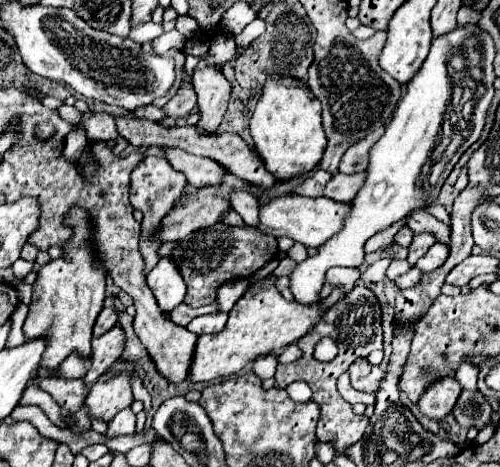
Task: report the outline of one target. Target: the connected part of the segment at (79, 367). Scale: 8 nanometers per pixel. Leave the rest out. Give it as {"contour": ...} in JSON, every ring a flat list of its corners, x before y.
{"contour":[[70,353,56,369,40,369,38,377,62,377,62,379,80,379,88,371,88,365,92,365,92,357,80,357,78,353]]}

